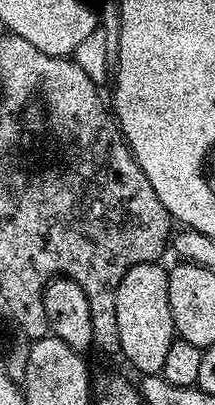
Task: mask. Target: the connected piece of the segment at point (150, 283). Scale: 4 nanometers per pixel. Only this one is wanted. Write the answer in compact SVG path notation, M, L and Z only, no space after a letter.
M148 261L131 267L122 277L115 295L119 325L120 356L126 357L141 375L160 374L167 351L175 340L173 316L169 306L169 269Z

